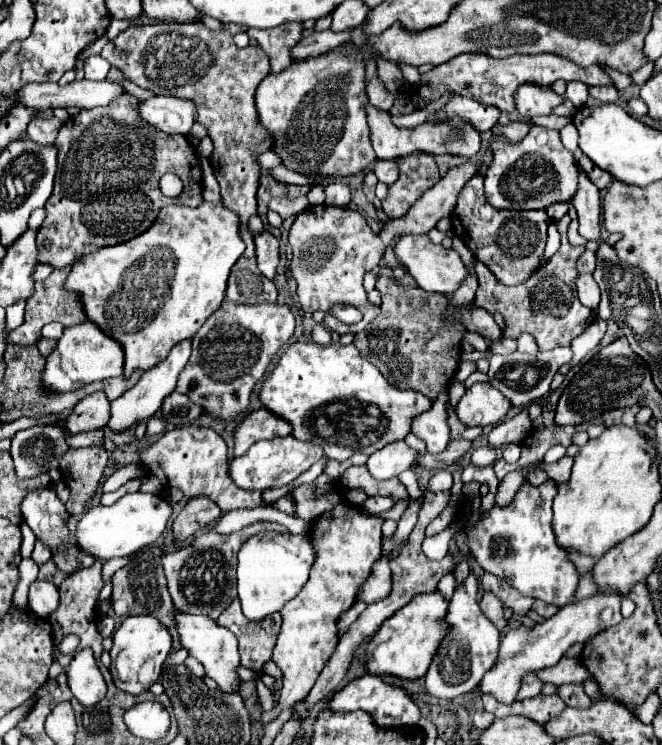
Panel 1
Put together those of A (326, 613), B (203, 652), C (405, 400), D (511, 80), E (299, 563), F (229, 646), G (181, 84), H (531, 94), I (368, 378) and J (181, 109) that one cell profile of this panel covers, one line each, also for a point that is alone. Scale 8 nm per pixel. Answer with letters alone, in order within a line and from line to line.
A
B F
C I
D
E
G
H
J

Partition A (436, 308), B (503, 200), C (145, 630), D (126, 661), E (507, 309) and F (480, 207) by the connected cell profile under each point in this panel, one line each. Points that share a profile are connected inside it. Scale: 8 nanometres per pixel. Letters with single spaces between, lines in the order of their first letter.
A
B
C D
E
F

